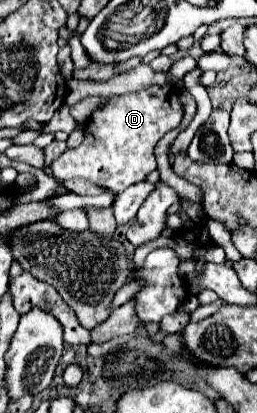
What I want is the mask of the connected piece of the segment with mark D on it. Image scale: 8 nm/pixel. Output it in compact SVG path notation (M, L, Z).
M166 84L110 98L106 106L96 110L88 120L84 142L78 148L66 148L66 152L50 164L52 174L60 180L84 178L112 192L122 192L146 180L146 176L156 170L156 142L182 120L184 110L180 100L176 100L176 92L174 86Z

